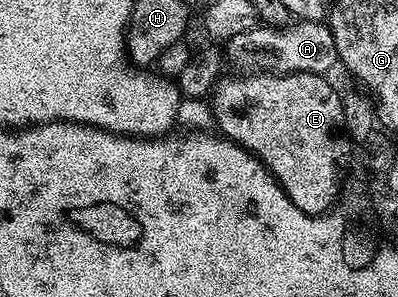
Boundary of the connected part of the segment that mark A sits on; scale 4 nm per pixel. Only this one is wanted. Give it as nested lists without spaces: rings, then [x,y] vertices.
[[[296,20],[279,28],[258,24],[253,30],[238,32],[238,36],[228,39],[226,43],[226,62],[229,67],[232,65],[236,69],[233,71],[236,72],[258,74],[310,72],[311,74],[327,75],[328,69],[332,65],[335,67],[338,59],[334,36],[329,26],[323,21]]]

